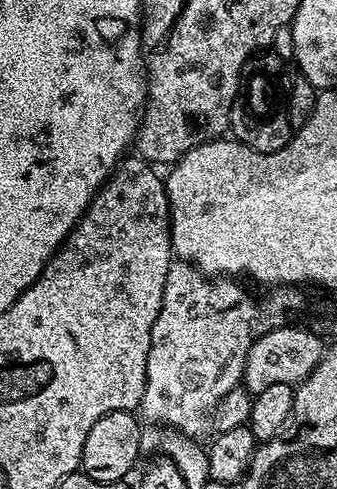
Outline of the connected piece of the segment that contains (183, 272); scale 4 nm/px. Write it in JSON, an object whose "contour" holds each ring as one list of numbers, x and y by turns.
{"contour":[[186,260,172,261,165,280,161,312,157,312,151,333,147,379,141,403,142,417,147,417,148,423,169,426,180,434,200,436,206,432,207,421,210,418,212,421,223,399,242,383,251,345,255,339,272,330,276,319,273,311,258,306,254,296,246,294,235,282,238,281,203,274]]}

